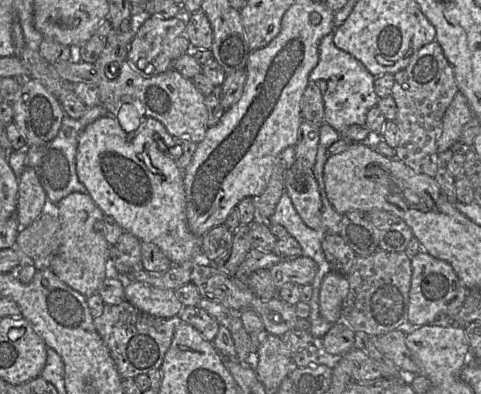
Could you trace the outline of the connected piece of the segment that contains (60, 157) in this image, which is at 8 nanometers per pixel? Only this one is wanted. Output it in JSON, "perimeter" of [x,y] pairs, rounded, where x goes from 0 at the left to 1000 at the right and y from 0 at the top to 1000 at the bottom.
{"perimeter":[[[214,266],[179,274],[173,294],[162,302],[133,292],[123,335],[112,353],[87,368],[54,376],[52,424],[60,421],[75,437],[96,490],[100,520],[116,520],[127,505],[152,487],[181,490],[181,480],[166,462],[158,434],[162,353],[183,315],[218,294],[239,297]]]}

